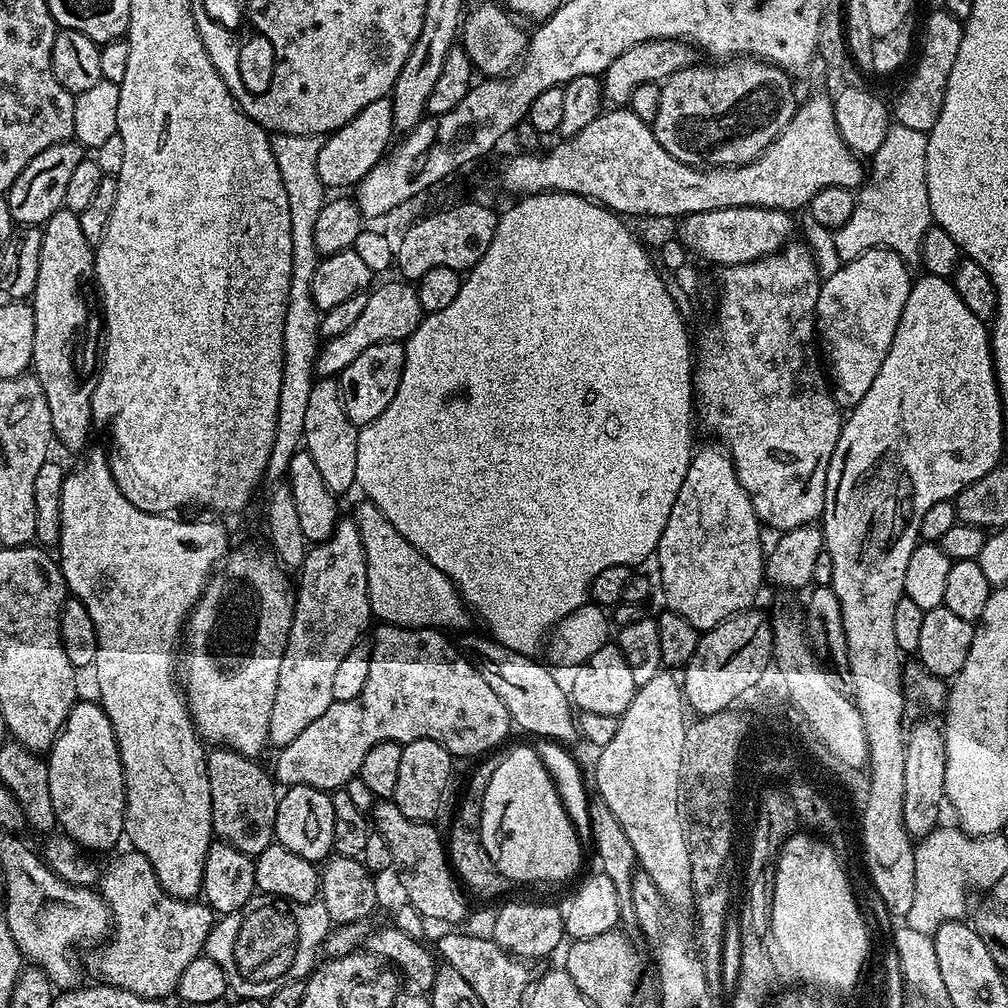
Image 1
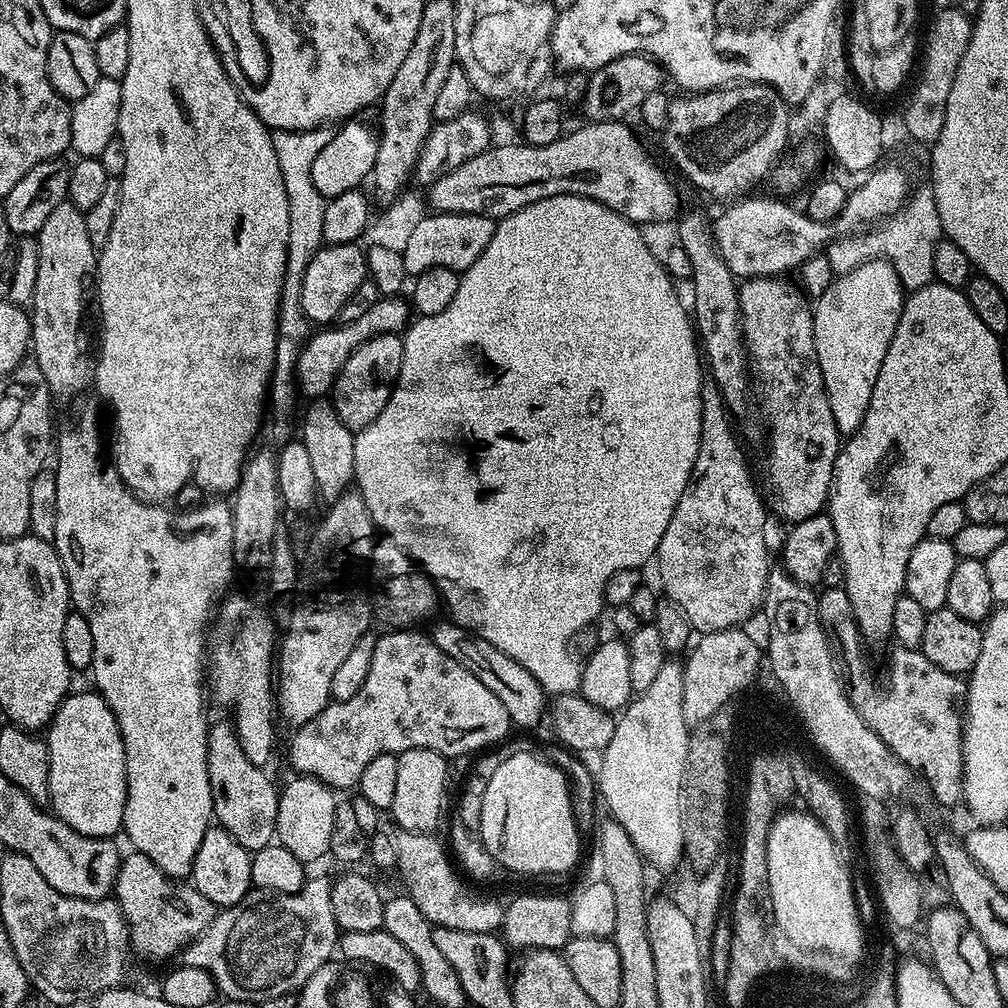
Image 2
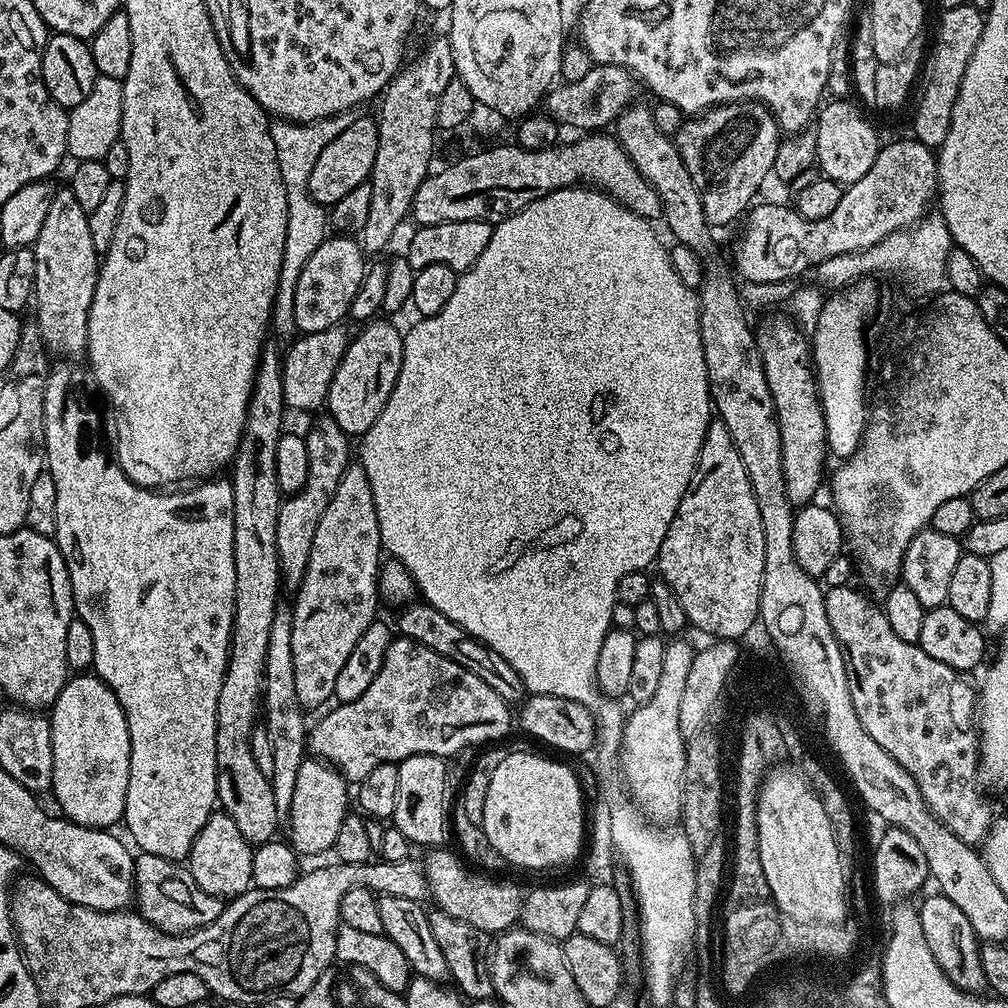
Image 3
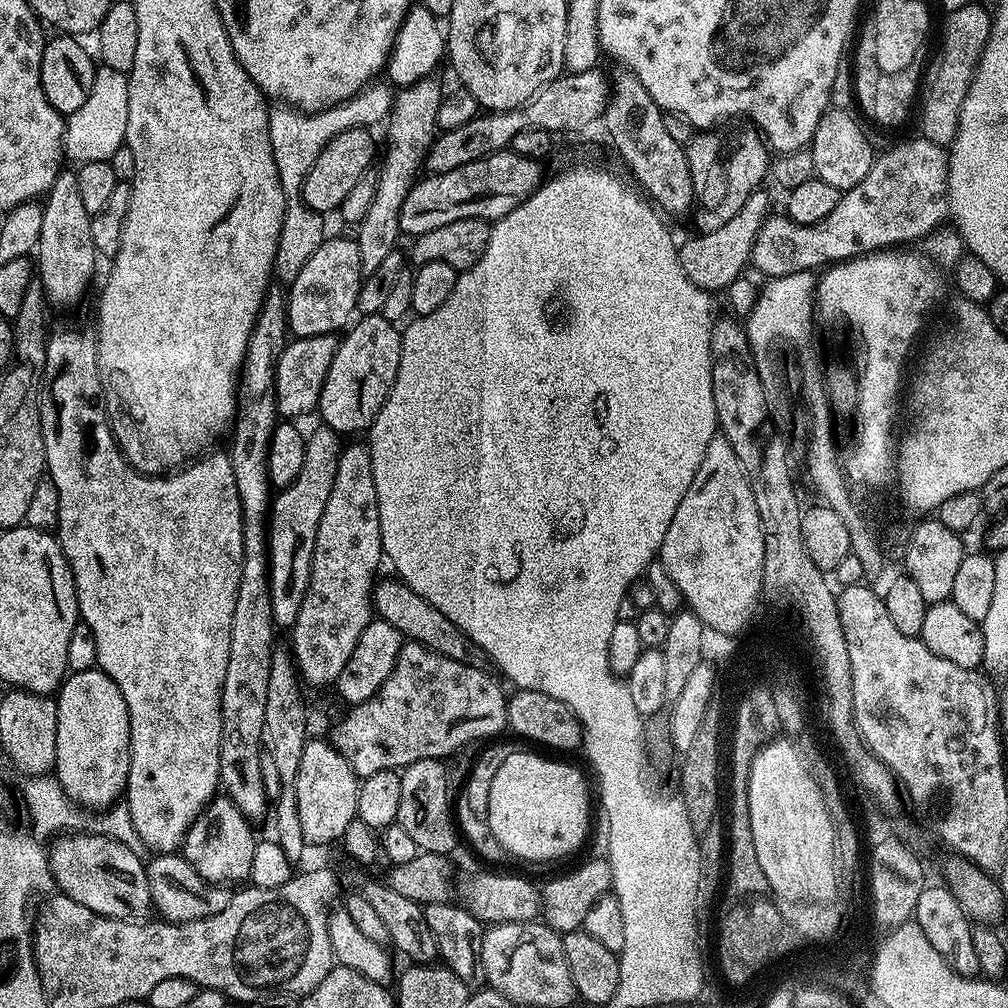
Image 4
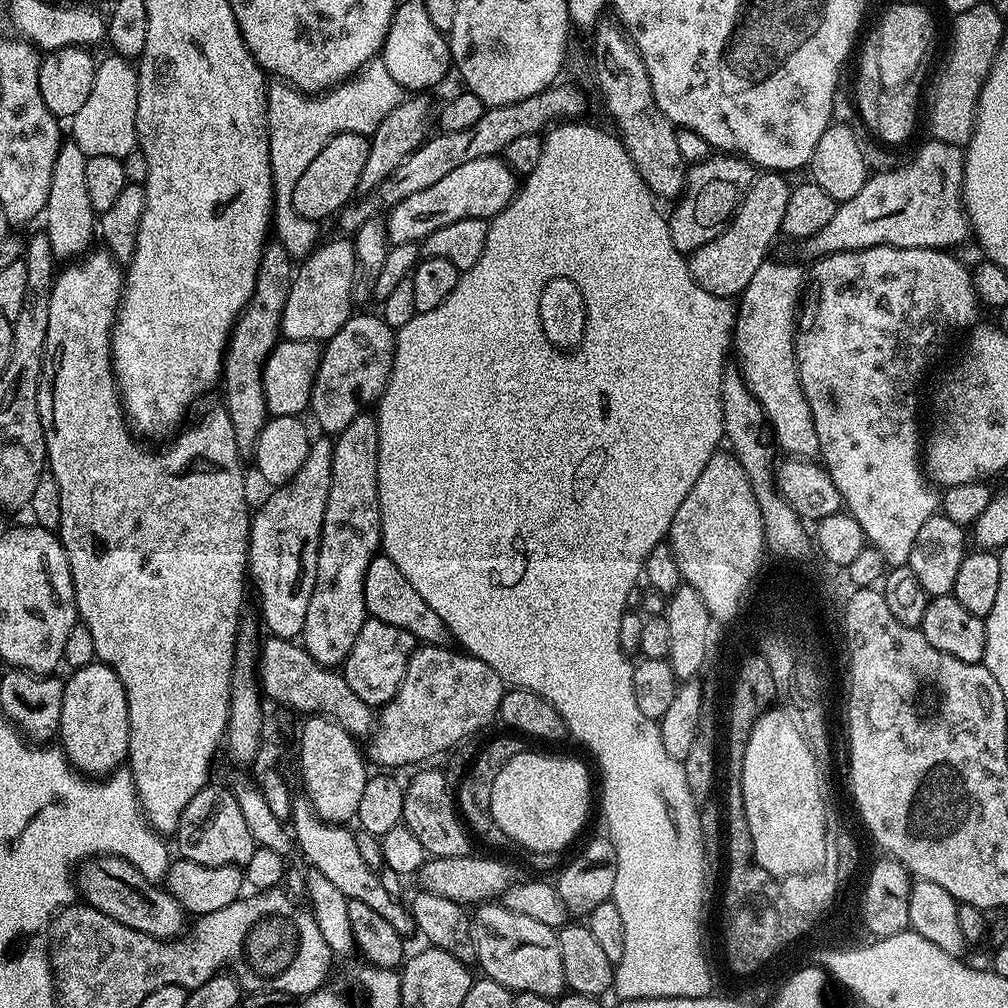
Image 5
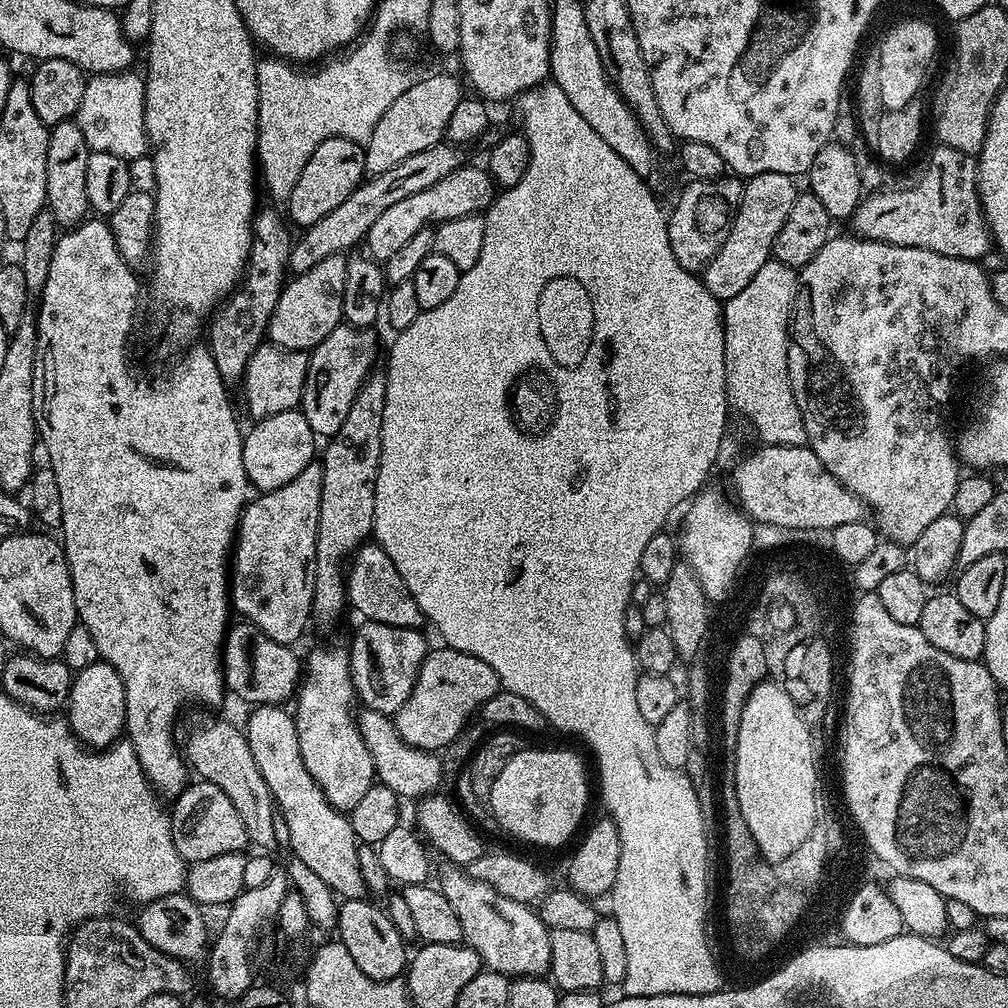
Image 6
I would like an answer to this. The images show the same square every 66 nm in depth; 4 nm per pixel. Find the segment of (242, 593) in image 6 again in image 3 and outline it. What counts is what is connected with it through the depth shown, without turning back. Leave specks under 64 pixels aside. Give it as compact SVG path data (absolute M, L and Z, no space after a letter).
M321 416L321 420L304 436L306 454L310 457L306 486L300 492L291 493L278 510L276 545L280 559L280 582L283 591L288 594L295 594L300 588L302 578L306 574L306 562L310 562L310 546L314 546L314 530L318 530L318 522L322 519L322 514L326 514L326 506L330 506L330 498L334 498L334 489L350 463L350 438L331 416Z

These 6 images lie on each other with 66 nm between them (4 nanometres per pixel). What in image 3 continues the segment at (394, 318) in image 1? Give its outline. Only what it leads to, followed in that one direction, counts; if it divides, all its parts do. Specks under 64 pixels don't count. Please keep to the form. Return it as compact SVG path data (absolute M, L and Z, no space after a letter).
M343 323L321 332L300 334L287 345L288 353L282 356L282 390L284 402L289 409L296 412L312 412L315 408L323 409L328 403L328 387L334 378L334 370L338 370L338 362L348 349L350 332L344 329Z

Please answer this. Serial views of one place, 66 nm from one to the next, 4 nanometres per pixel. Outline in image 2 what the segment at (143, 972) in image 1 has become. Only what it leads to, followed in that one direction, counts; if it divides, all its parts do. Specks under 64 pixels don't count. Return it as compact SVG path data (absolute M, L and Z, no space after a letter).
M132 850L121 859L120 873L116 879L114 889L114 899L120 905L120 912L124 915L124 920L128 923L128 934L130 937L130 947L137 957L145 956L148 960L168 960L171 956L179 957L182 949L194 943L204 931L214 922L218 911L216 904L206 898L191 883L180 878L167 876L146 854Z

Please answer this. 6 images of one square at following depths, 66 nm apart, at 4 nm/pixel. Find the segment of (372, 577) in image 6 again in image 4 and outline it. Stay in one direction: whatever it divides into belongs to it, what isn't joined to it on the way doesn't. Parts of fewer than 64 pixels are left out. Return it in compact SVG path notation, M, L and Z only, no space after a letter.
M377 579L372 590L372 606L379 619L390 622L390 626L394 626L394 630L398 630L405 641L421 644L423 648L428 648L451 660L475 665L479 661L476 659L481 659L480 649L467 636L462 635L437 608L430 606L430 602L423 600L403 580L391 579Z

